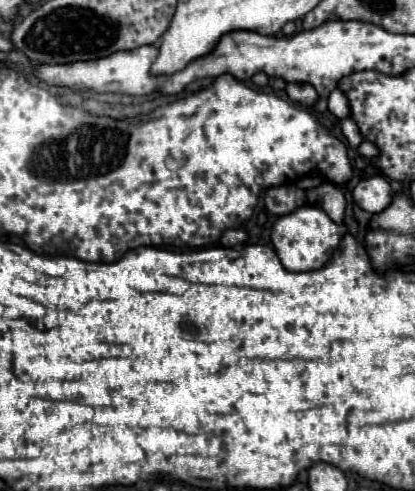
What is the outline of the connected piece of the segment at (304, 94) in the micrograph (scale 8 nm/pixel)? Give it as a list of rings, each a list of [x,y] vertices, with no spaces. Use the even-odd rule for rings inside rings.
[[[287,83],[285,91],[291,101],[297,101],[301,105],[313,105],[317,101],[317,93],[313,85],[307,85],[307,83]]]

